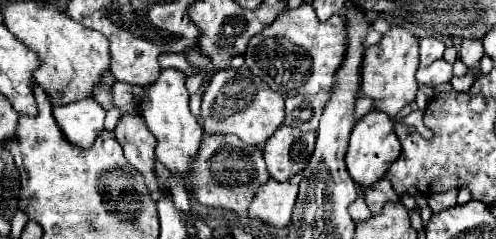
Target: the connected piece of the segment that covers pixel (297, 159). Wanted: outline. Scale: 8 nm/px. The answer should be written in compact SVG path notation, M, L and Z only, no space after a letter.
M281 125L263 147L267 171L277 181L289 179L291 175L307 167L307 157L311 157L313 147L315 147L315 131L303 133L301 129Z

